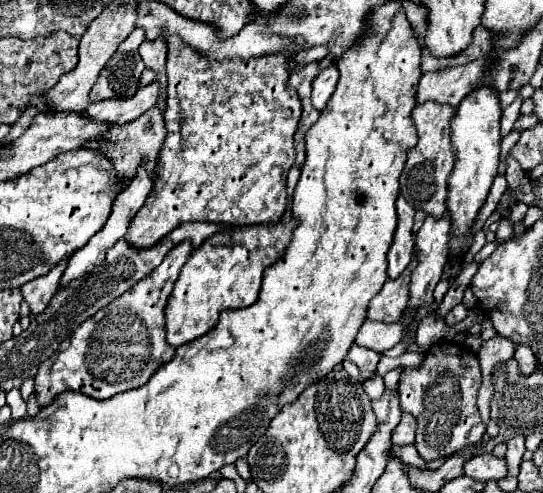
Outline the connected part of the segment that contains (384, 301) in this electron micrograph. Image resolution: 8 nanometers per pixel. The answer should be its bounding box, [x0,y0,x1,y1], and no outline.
[368,269,408,323]

